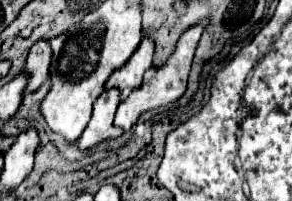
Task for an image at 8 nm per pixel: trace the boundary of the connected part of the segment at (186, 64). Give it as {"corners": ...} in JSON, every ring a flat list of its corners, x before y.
{"corners":[[200,21,196,27,188,29,176,43,176,49,174,53,170,55,170,59,158,69,154,71,152,79,148,83,144,83,140,89,132,91,132,95,128,95,128,99,124,99,120,105,118,105,118,111,116,111,116,127,120,127,122,131,130,131,132,125,138,121,138,117,150,109,156,109,156,107,162,107,162,105,168,105,168,103,174,103,178,101,184,91,186,91,186,81,188,81,188,73,190,73,190,65,192,65,192,59,194,59,194,49,200,41,200,33,204,29,204,23]]}

